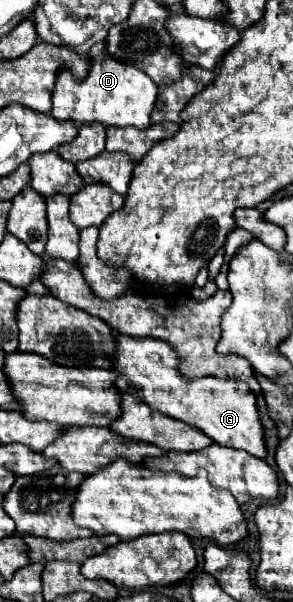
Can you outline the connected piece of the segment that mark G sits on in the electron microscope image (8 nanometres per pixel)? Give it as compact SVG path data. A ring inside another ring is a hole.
M114 331L116 353L110 359L112 369L118 373L116 387L124 393L134 393L140 401L148 403L152 409L180 419L196 429L202 429L214 443L244 449L254 457L264 459L264 429L260 425L256 397L250 387L238 379L224 377L200 377L190 379L180 371L178 353L170 343L154 337L130 337Z

